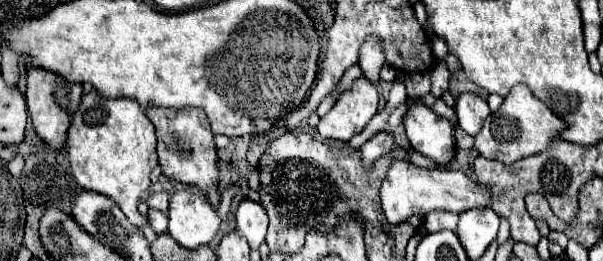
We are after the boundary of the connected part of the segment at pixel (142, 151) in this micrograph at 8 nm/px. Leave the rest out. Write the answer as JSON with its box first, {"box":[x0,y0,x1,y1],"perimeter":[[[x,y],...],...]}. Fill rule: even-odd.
{"box":[66,90,158,228],"perimeter":[[[96,90],[88,92],[82,98],[80,110],[74,114],[72,126],[68,130],[66,150],[68,150],[68,156],[70,156],[72,172],[74,172],[78,184],[82,188],[110,196],[122,208],[122,212],[126,214],[126,218],[134,226],[140,228],[140,226],[148,226],[150,224],[148,216],[140,214],[136,204],[138,204],[138,198],[148,190],[148,186],[150,186],[150,172],[158,164],[158,158],[156,158],[156,136],[154,136],[152,122],[148,120],[146,112],[142,110],[142,106],[138,102],[134,102],[132,98],[106,98],[100,92],[96,92]]]}

